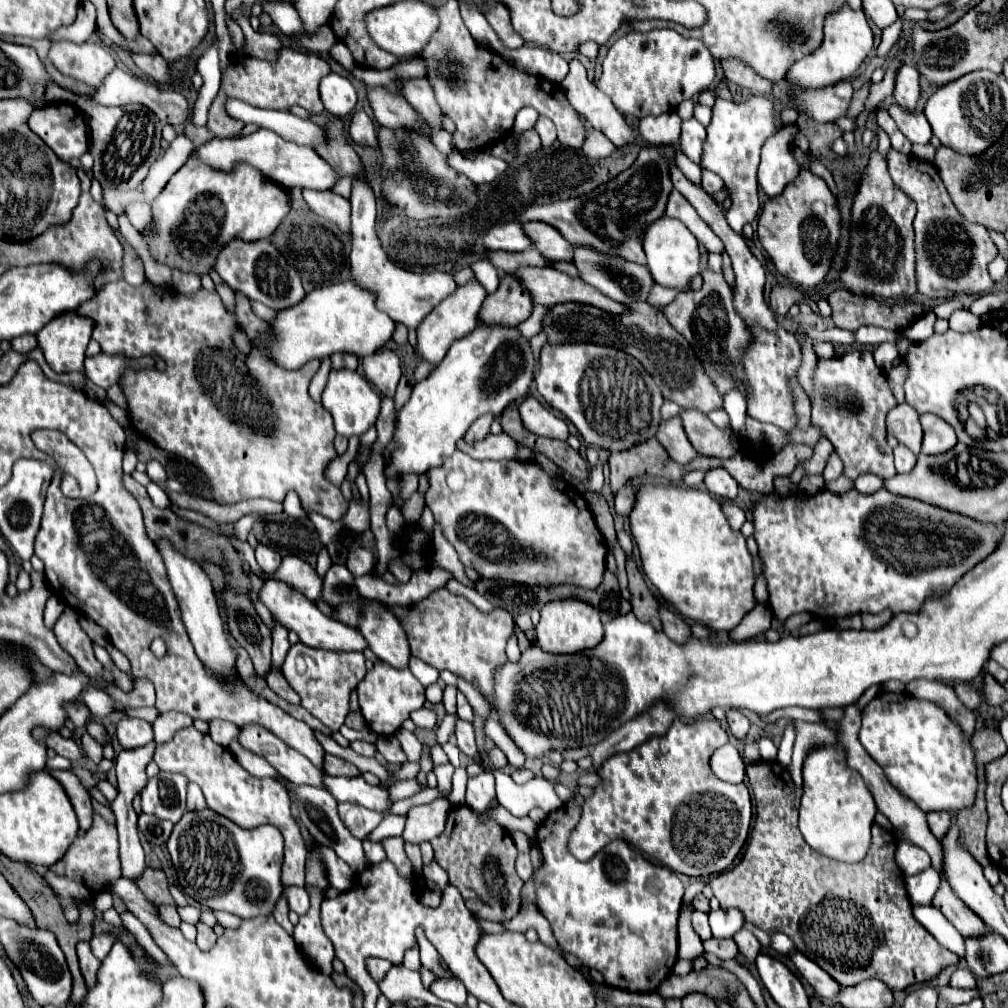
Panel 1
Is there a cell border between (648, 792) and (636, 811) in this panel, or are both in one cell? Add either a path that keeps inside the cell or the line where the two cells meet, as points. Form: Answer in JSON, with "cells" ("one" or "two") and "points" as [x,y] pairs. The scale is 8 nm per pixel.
{"cells":"one","points":[[642,802]]}

